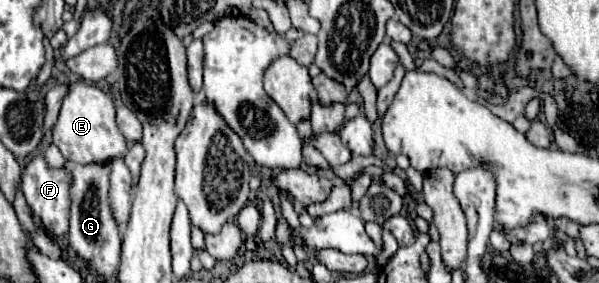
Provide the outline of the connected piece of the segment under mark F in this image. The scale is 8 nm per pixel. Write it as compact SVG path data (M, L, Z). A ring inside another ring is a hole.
M38 155L34 161L30 161L22 173L22 193L26 197L26 203L32 209L34 219L40 221L42 229L54 239L68 233L68 217L70 217L70 203L72 203L70 185L72 185L72 177L68 177L68 171L64 167L62 169L48 167L44 155Z

